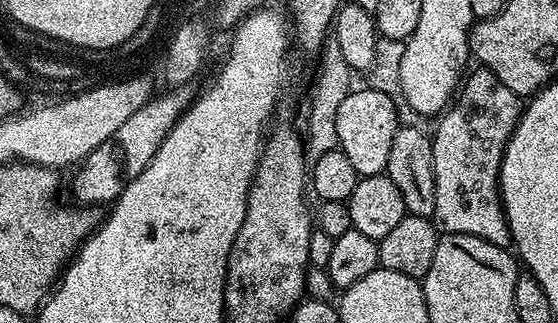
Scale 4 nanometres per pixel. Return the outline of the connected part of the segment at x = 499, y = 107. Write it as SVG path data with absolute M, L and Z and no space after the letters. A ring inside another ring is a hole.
M479 65L474 69L472 75L470 72L462 80L457 102L438 116L436 123L439 124L431 135L435 182L433 219L448 235L465 233L481 237L489 245L510 248L511 230L503 212L503 197L499 194L499 170L507 142L519 123L521 96L513 93L509 85L501 85L488 67Z

